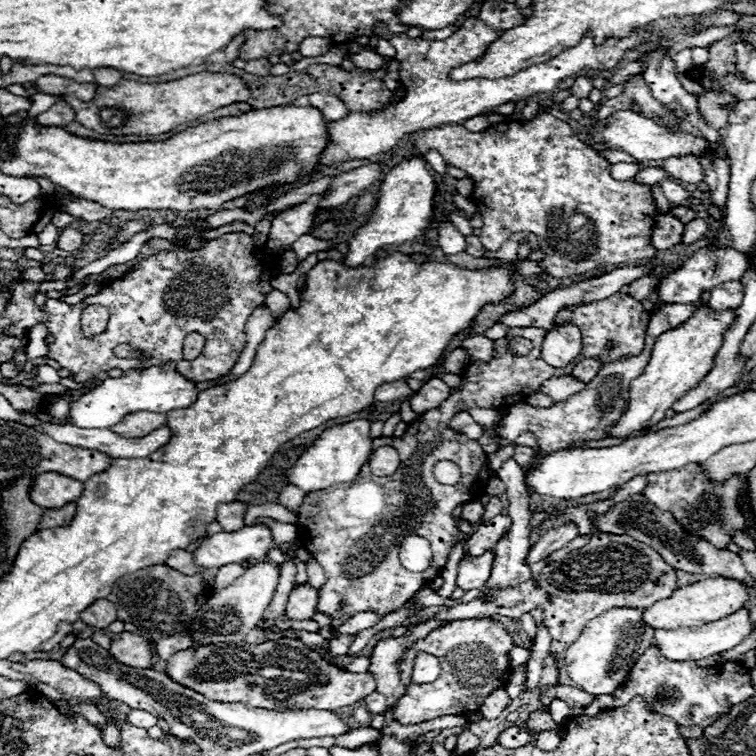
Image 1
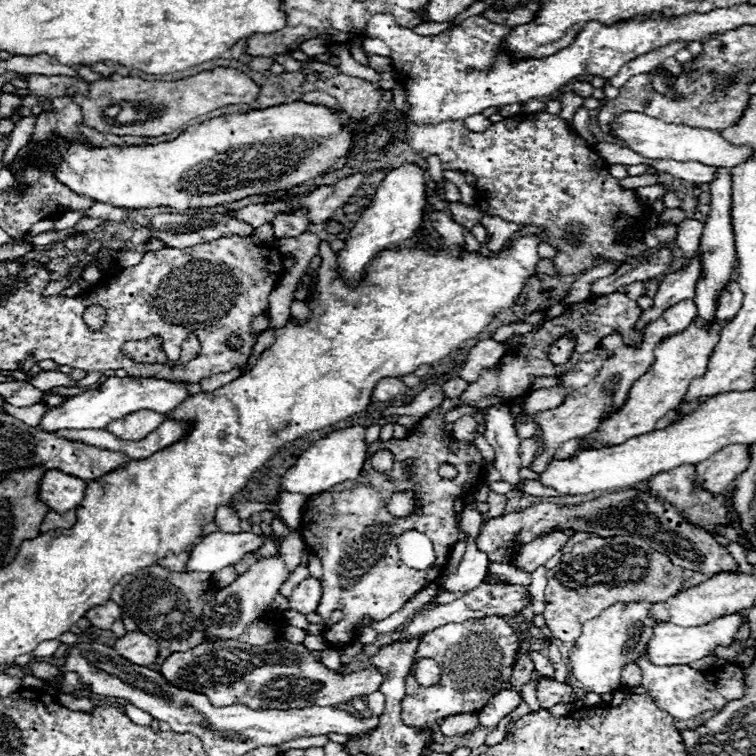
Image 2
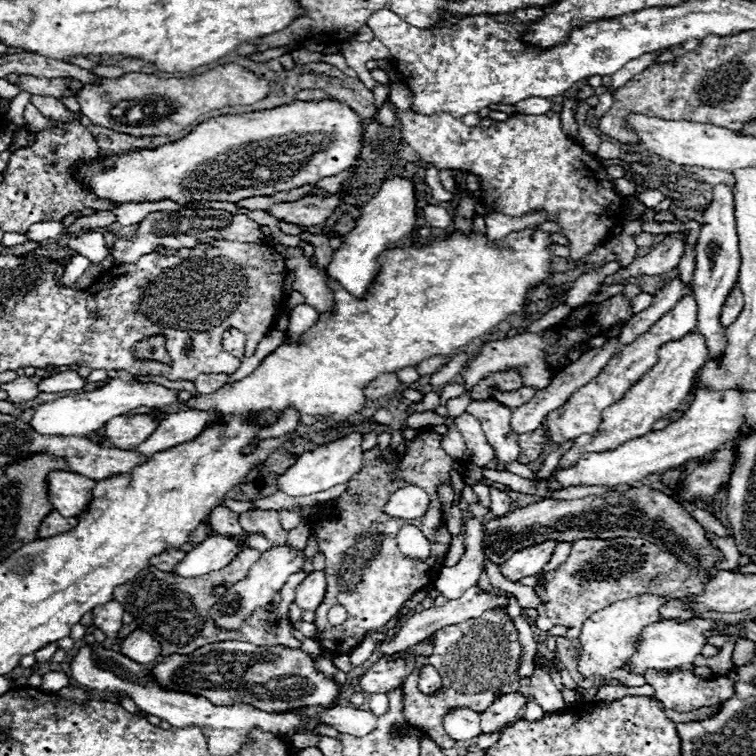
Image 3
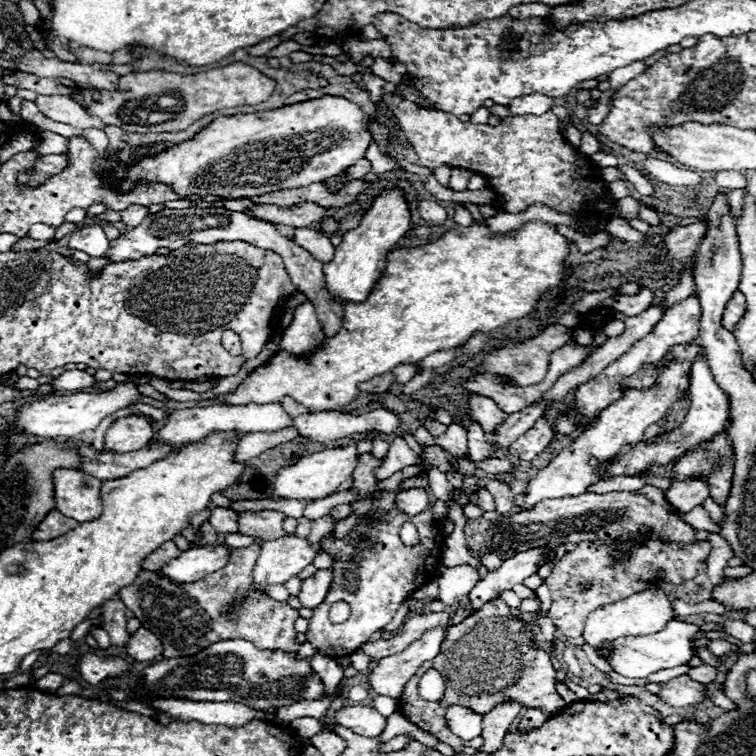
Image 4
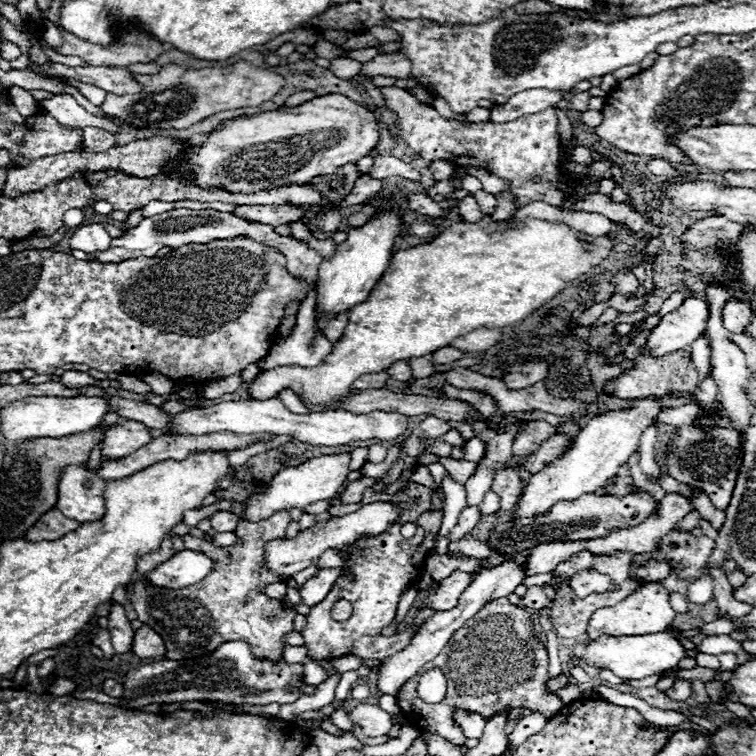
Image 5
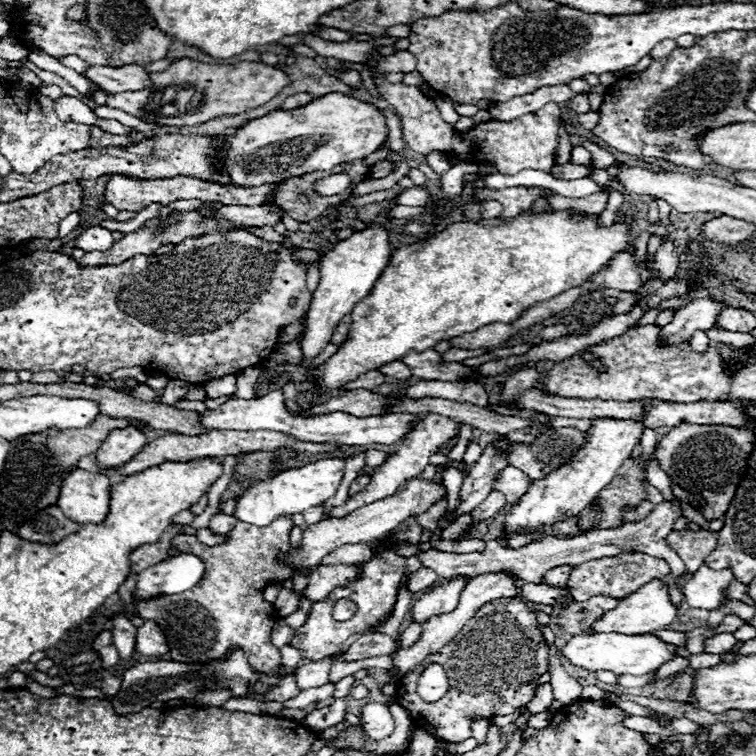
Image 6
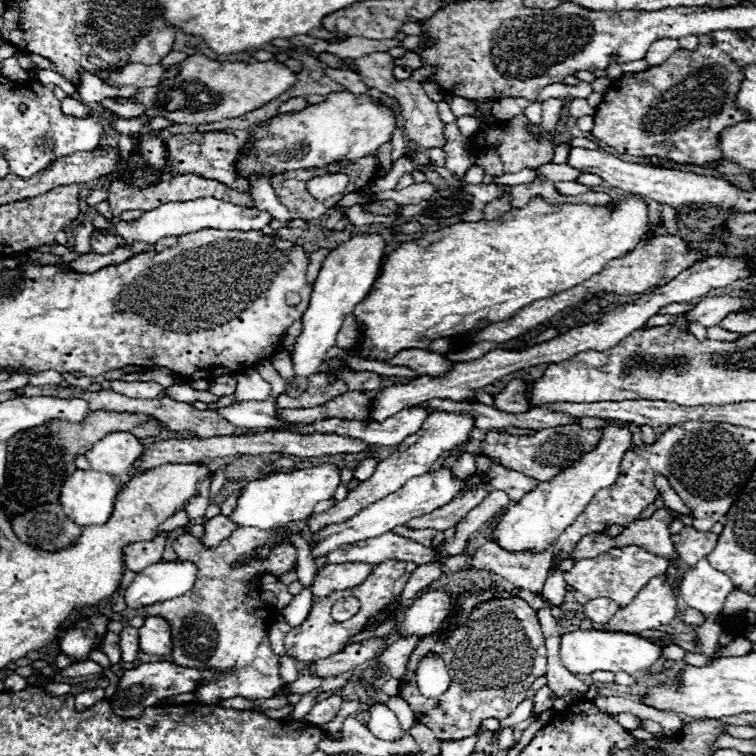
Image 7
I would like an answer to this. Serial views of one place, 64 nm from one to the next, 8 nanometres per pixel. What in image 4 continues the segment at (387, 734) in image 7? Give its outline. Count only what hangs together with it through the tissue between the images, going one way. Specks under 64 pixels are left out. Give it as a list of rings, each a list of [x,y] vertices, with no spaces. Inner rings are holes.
[[[344,706],[334,714],[332,722],[360,736],[378,736],[386,726],[386,718],[370,706]]]

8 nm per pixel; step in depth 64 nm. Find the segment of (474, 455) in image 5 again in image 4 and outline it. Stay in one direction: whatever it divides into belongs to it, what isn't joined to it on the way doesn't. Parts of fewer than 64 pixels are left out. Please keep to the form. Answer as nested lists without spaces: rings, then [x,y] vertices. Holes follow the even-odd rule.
[[[462,420],[462,428],[466,430],[468,438],[468,459],[472,462],[481,462],[490,457],[491,444],[486,442],[486,434],[482,432],[478,422]]]

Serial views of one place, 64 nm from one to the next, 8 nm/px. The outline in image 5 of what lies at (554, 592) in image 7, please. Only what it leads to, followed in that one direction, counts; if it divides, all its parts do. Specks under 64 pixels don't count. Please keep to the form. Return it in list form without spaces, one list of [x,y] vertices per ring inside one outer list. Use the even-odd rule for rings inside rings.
[[[528,588],[528,594],[522,598],[522,606],[528,610],[540,610],[544,606],[548,606],[552,600],[546,598],[546,594],[542,592],[542,588]]]

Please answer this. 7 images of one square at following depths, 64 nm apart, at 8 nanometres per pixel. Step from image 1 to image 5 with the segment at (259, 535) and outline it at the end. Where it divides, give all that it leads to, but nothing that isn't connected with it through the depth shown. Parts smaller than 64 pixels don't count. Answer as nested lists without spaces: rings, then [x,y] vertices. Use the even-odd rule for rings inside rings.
[[[182,550],[176,556],[172,556],[172,560],[160,564],[156,572],[148,572],[146,578],[154,586],[186,588],[208,576],[214,570],[214,566],[216,566],[214,560],[208,558],[206,554],[194,550]]]

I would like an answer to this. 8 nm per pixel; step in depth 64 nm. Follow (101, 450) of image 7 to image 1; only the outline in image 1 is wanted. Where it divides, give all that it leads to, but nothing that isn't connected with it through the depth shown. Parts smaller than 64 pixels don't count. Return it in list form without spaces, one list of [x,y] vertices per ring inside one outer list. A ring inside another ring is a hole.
[[[132,412],[124,416],[124,420],[116,424],[116,428],[110,428],[110,430],[124,438],[142,438],[164,424],[166,424],[166,414],[160,416],[158,412]]]

